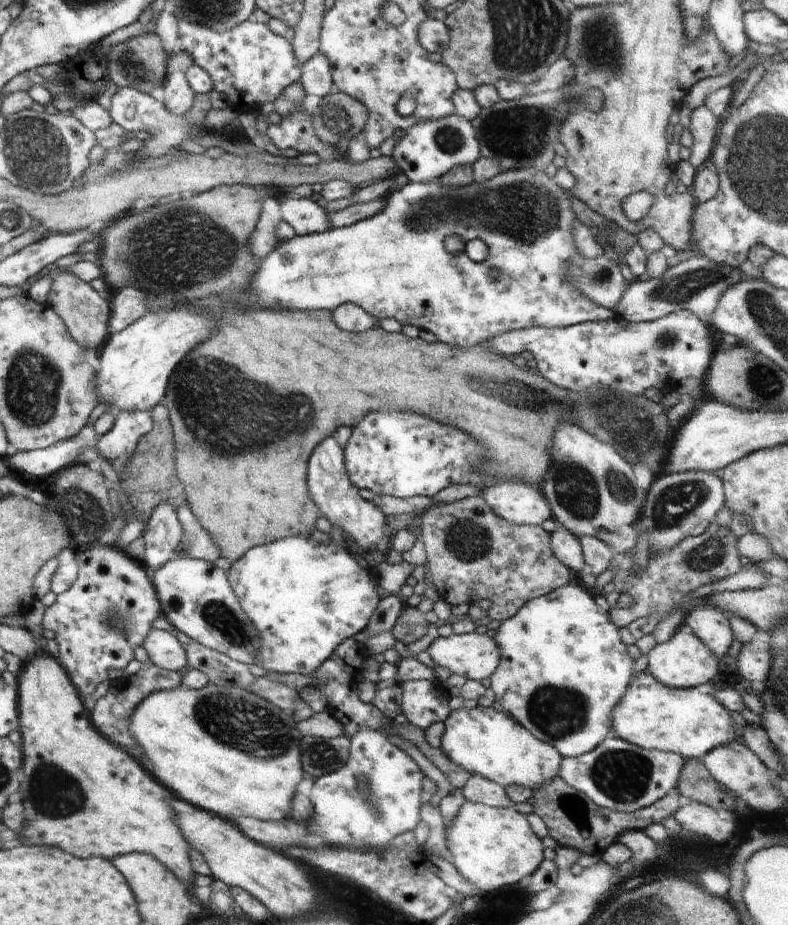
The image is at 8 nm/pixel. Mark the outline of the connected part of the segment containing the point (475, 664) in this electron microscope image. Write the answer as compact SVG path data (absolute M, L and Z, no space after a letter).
M476 631L466 634L442 635L435 638L427 648L428 654L434 662L448 668L452 674L460 674L467 679L478 679L479 681L494 674L498 662L500 662L500 650L492 637L486 633L479 634Z

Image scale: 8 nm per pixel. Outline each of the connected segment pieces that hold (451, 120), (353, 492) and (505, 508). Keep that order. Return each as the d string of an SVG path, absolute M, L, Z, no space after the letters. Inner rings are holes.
M454 112L414 124L408 132L404 132L404 137L396 142L393 157L399 172L406 174L410 182L422 184L439 179L456 166L473 165L481 156L480 152L472 122Z
M333 435L324 438L311 454L306 484L308 484L308 494L312 502L318 506L323 516L330 520L332 526L342 528L362 548L378 550L378 552L388 551L395 534L388 526L388 517L374 503L362 498L358 489L351 483L345 469L343 449L334 440Z
M522 481L488 484L482 491L486 504L508 522L538 526L544 520L554 518L545 496Z

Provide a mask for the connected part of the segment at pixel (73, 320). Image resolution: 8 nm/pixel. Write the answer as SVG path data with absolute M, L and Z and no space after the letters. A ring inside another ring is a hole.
M62 272L50 284L46 303L61 316L69 334L86 348L100 346L108 336L110 304L72 272Z

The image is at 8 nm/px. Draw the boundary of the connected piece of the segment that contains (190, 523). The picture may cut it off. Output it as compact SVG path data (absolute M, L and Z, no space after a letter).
M187 500L180 505L176 516L182 530L182 538L178 544L179 553L194 559L215 562L220 556L220 550L210 533L199 526Z

